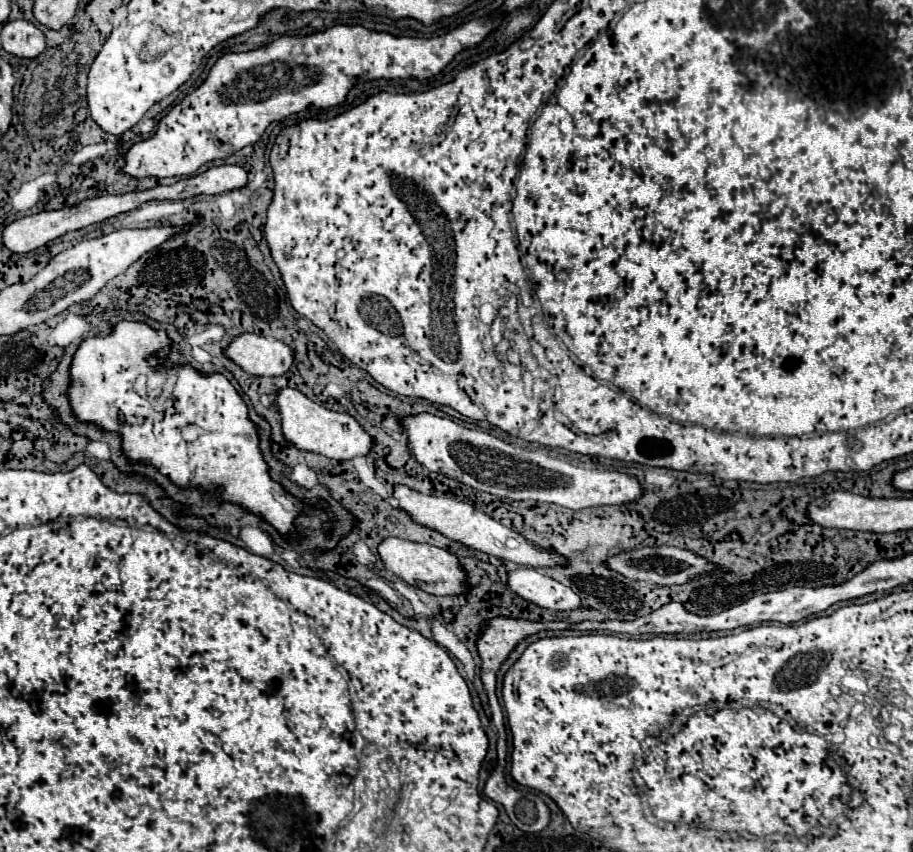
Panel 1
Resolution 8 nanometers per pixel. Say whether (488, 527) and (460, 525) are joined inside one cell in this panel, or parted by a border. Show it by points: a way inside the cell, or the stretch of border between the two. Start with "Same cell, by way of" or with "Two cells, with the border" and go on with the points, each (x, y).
Same cell, by way of (469, 524)

